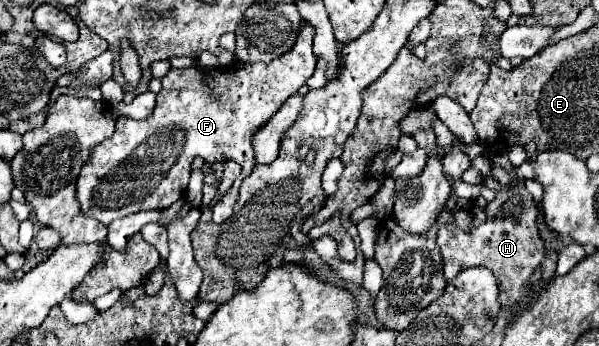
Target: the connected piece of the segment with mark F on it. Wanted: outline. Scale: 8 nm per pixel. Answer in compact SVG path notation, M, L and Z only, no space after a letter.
M304 22L294 48L286 52L286 56L280 56L270 64L242 64L240 60L236 60L230 66L218 66L210 70L198 64L184 70L172 68L162 78L162 90L158 94L152 116L146 120L118 118L112 138L96 146L92 158L84 164L76 184L76 198L82 204L82 212L98 218L102 224L108 226L112 220L124 218L140 210L164 210L186 194L190 166L196 156L208 158L210 164L218 160L236 160L242 166L242 178L246 178L254 168L254 150L250 138L258 132L262 124L270 120L270 116L280 108L280 104L284 104L288 96L298 92L298 88L302 88L306 80L314 74L316 56L312 52L312 38L314 28Z

